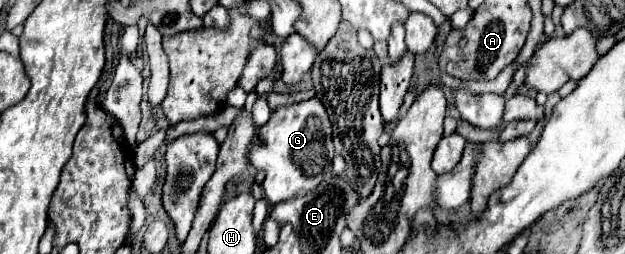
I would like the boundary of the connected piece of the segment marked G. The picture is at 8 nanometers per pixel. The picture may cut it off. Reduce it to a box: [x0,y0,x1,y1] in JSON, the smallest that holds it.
[250,97,332,205]

